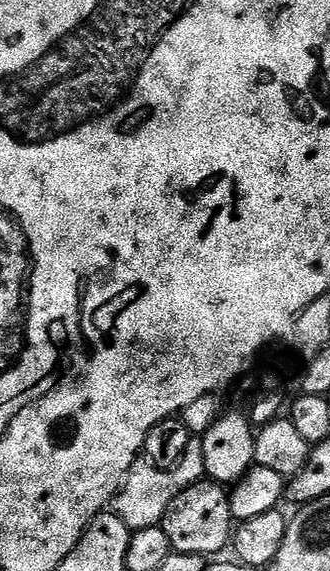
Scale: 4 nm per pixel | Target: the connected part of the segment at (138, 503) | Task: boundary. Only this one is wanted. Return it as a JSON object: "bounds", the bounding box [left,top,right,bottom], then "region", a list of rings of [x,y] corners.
{"bounds":[111,438,204,533],"region":[[[193,438],[190,439],[187,452],[183,454],[181,461],[170,472],[159,470],[148,462],[134,464],[129,476],[125,479],[125,484],[111,505],[112,511],[116,512],[119,518],[123,518],[130,533],[158,527],[163,514],[167,514],[167,506],[171,506],[171,498],[175,498],[175,494],[187,490],[187,486],[191,486],[204,476],[203,446],[200,439]]]}

